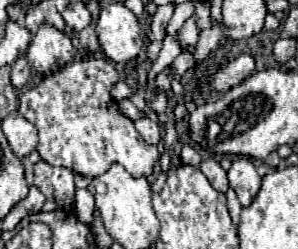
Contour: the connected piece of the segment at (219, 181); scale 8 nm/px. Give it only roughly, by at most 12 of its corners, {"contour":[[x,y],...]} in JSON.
{"contour":[[214,158],[202,160],[200,170],[216,190],[228,190],[224,168]]}

